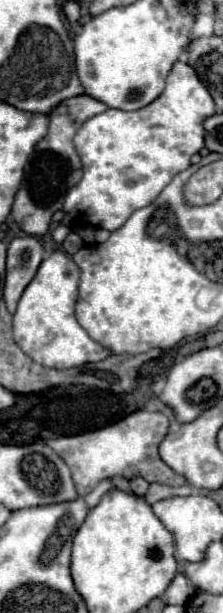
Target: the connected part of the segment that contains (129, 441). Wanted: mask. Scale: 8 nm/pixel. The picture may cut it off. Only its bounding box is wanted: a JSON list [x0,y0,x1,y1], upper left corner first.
[48,410,186,494]

